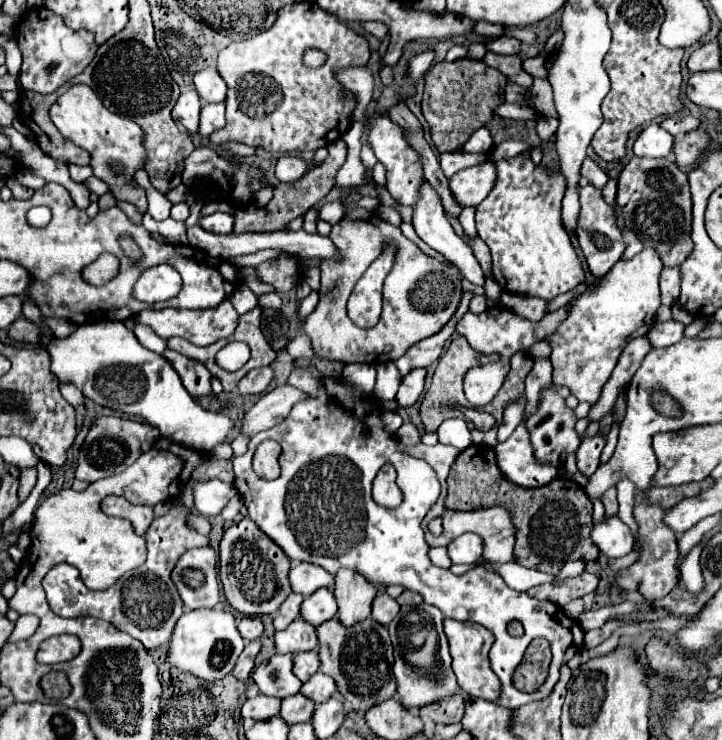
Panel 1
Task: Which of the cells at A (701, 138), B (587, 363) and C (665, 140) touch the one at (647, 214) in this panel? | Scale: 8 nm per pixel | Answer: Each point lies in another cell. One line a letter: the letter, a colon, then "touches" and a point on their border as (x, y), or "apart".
A: touches (680, 167)
B: touches (657, 252)
C: touches (650, 157)

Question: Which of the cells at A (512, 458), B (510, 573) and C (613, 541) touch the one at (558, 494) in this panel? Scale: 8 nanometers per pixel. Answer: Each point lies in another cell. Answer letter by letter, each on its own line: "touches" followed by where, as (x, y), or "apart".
A: touches (511, 481)
B: touches (533, 569)
C: touches (593, 541)

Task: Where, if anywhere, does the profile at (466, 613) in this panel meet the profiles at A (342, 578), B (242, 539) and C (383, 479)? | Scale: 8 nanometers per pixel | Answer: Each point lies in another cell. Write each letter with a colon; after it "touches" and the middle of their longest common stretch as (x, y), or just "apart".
A: touches (359, 574)
B: touches (271, 539)
C: touches (396, 485)

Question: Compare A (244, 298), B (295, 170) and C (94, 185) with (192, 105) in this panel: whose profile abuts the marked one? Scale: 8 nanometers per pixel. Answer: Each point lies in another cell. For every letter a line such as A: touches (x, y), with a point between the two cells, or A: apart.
A: apart
B: apart
C: apart

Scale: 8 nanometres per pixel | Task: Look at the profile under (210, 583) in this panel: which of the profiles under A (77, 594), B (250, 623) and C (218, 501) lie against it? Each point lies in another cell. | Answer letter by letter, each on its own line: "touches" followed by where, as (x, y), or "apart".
A: touches (172, 570)
B: apart
C: apart

